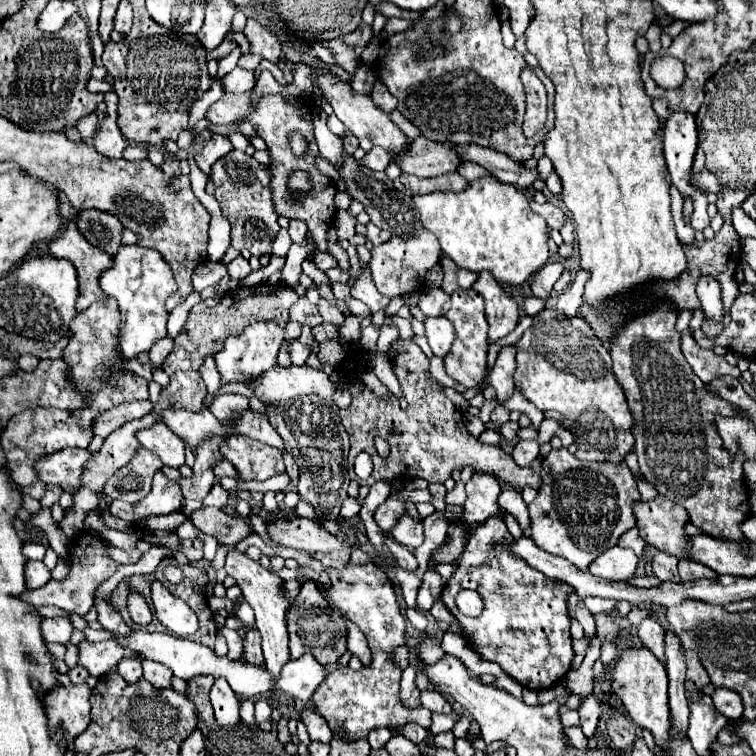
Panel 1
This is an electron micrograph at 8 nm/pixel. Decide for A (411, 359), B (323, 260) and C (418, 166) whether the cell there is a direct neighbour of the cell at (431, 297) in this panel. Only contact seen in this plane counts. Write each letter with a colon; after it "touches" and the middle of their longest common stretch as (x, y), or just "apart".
A: apart
B: apart
C: apart

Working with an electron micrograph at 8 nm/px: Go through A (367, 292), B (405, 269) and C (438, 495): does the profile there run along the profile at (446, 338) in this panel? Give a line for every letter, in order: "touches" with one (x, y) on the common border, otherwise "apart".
A: apart
B: apart
C: apart

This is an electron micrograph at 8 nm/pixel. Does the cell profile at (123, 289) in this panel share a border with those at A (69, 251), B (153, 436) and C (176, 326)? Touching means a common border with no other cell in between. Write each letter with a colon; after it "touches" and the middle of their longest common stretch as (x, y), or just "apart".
A: touches (102, 273)
B: apart
C: touches (166, 324)

